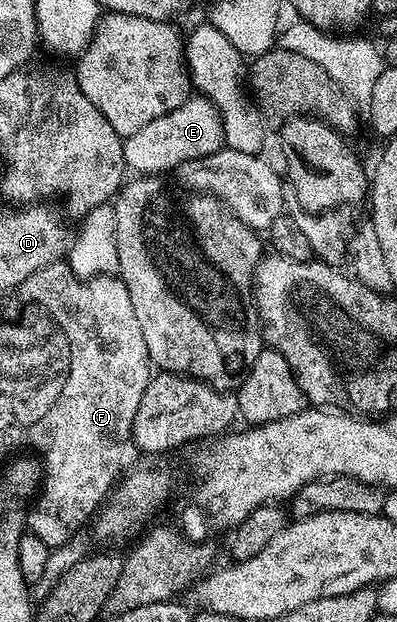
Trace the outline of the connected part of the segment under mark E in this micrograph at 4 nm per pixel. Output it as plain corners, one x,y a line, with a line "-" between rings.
191,97
172,113
156,117
149,125
144,125
140,133
125,136
122,148
124,161
131,172
143,175
161,176
162,171
173,172
180,164
189,159
203,159
212,153
223,150
222,118
220,113
201,97

